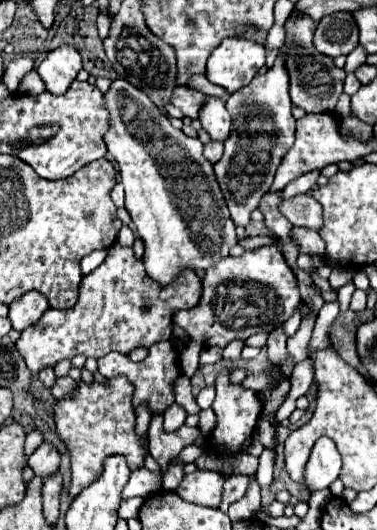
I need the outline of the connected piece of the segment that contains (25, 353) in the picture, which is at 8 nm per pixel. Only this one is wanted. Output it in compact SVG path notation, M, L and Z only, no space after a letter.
M114 243L108 249L104 263L82 279L78 303L62 311L48 309L36 325L22 331L16 341L16 349L32 373L76 355L96 359L108 355L110 351L128 355L136 347L150 347L158 341L168 341L172 337L174 313L198 305L200 293L202 283L192 269L186 269L174 285L162 287L158 281L150 281L150 277L146 277L142 259L136 259L132 247Z

